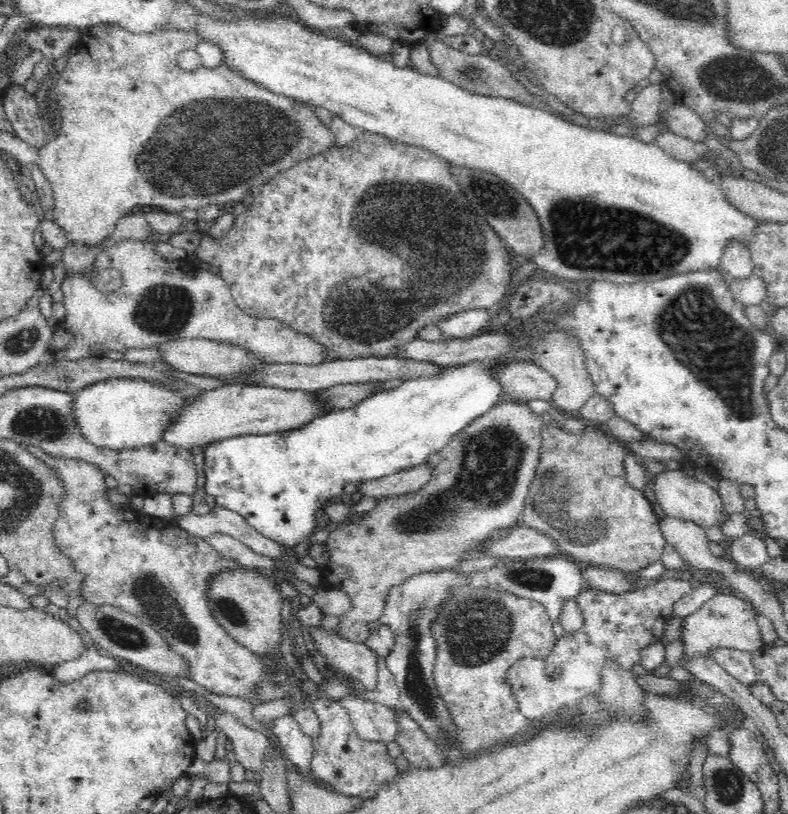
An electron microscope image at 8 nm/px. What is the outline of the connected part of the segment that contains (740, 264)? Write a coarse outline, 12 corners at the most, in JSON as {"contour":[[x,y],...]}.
{"contour":[[730,242],[719,268],[728,279],[748,278],[754,265],[746,242]]}

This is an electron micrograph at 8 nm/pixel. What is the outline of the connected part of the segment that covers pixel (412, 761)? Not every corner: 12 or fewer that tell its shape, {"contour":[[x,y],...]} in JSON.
{"contour":[[397,707],[396,742],[414,769],[445,762],[437,744]]}

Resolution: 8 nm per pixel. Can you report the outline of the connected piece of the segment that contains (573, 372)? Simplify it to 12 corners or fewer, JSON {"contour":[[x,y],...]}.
{"contour":[[534,336],[533,364],[557,382],[553,410],[574,415],[596,389],[578,337]]}

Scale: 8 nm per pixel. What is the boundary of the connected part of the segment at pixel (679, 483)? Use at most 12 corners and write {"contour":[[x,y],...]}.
{"contour":[[683,467],[650,476],[667,516],[721,527],[719,492]]}

